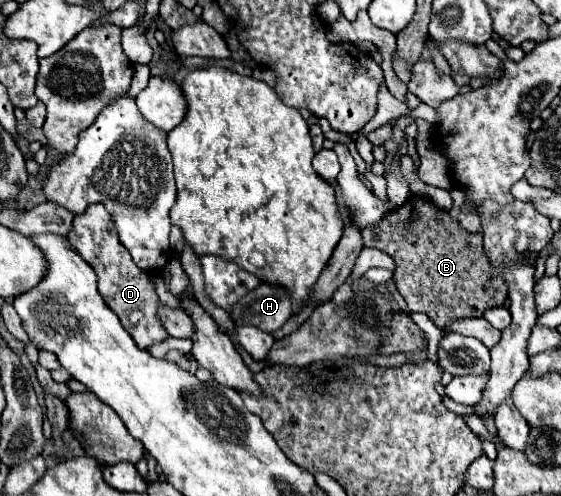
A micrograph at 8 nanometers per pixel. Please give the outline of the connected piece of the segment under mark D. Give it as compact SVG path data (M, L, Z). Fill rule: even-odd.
M94 204L84 214L74 216L74 224L68 234L68 240L76 248L76 252L94 268L98 276L98 290L104 302L108 304L108 308L112 308L118 314L122 326L134 338L138 348L146 350L148 346L166 340L168 332L164 332L164 326L156 316L160 300L154 290L154 284L148 280L148 274L132 262L128 250L120 244L116 236L116 228L112 224L112 216L106 212L106 208Z

